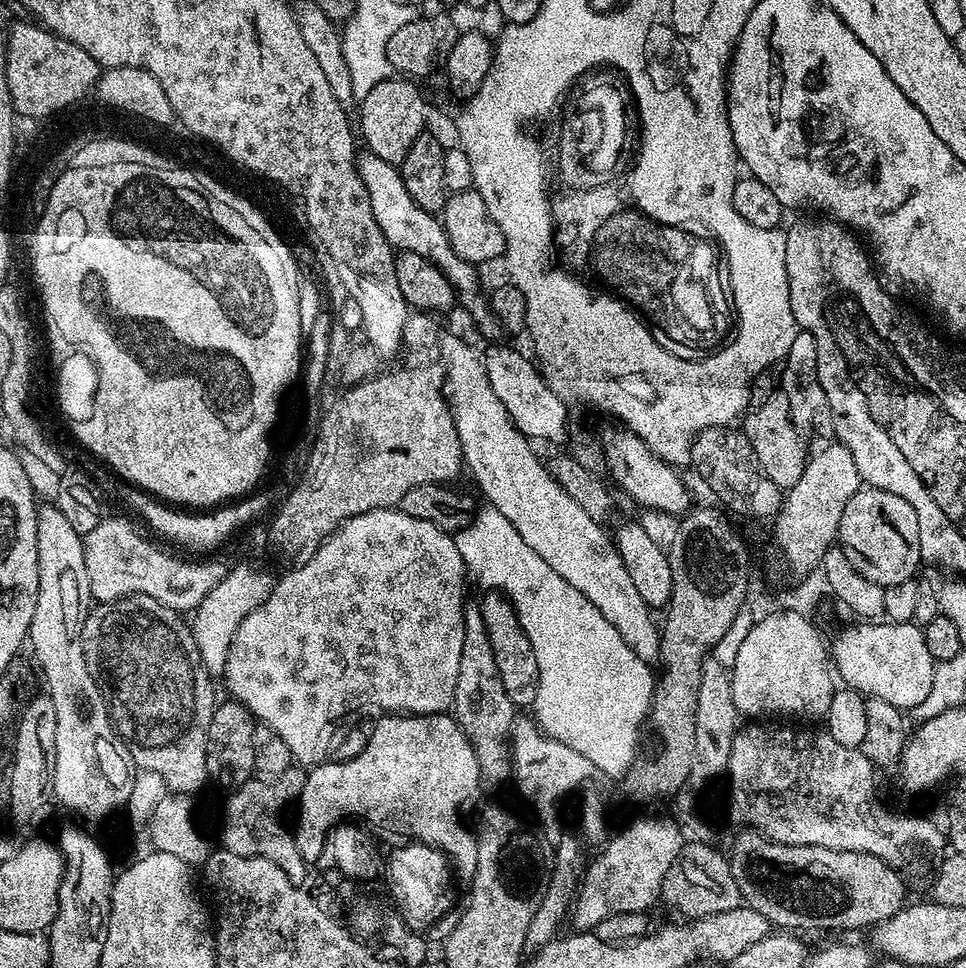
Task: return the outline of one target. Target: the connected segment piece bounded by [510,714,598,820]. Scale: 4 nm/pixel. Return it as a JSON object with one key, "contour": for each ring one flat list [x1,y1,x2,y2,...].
{"contour":[[520,714,512,721,510,733,510,776,513,781,516,779,516,788,528,799,529,806,542,819,552,820,560,799,567,792,578,791,583,780,597,779,598,773,586,754,578,754,578,750,544,735,535,719,527,720]]}

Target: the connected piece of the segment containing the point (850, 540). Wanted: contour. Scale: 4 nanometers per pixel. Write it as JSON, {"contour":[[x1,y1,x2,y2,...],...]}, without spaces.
{"contour":[[864,486,846,502,838,546,866,582,874,582,882,589,913,579,915,572,922,568,918,514,914,514,914,506,910,506,906,498,898,498,898,494,886,490]]}

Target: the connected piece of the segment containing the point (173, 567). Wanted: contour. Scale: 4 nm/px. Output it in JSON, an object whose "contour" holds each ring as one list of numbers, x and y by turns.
{"contour":[[109,515,98,526,94,526,96,532,90,530,83,533,84,553,86,554,86,574,90,578,92,587,92,599,96,602,109,600,121,600,123,596,149,596,158,602,162,602,167,608,173,608,175,612,188,614,195,610,204,598,223,579,226,568,216,560,204,560,201,564,195,564,192,560,183,560,180,556,164,556,160,548,155,548,144,536,136,533,136,528,130,521,120,520,116,516]]}

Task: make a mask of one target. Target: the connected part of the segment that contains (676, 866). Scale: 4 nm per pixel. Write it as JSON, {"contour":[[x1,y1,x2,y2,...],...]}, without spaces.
{"contour":[[700,842,704,844,685,843,680,849,678,858,674,858,674,862,670,862,670,870,666,870,666,878,662,878,662,886,660,887,660,895,663,903,668,903,670,907,681,912,684,918,699,918,701,916,713,916,714,914,722,914,726,910,734,910,741,907,742,897,738,890,738,882,734,882,734,874,732,873,732,865,729,857,724,856,716,848,711,848,708,842]]}

